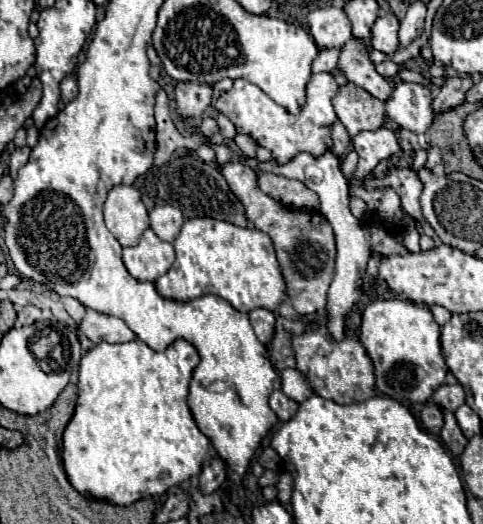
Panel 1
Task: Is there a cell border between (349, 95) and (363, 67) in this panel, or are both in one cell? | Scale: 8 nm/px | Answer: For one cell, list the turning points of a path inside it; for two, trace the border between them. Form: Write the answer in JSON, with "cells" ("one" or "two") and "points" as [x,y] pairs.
{"cells":"two","points":[[348,83],[360,86],[360,88],[363,88],[364,90],[366,90],[366,92],[372,94],[374,98],[378,98],[379,101],[384,102]]}

